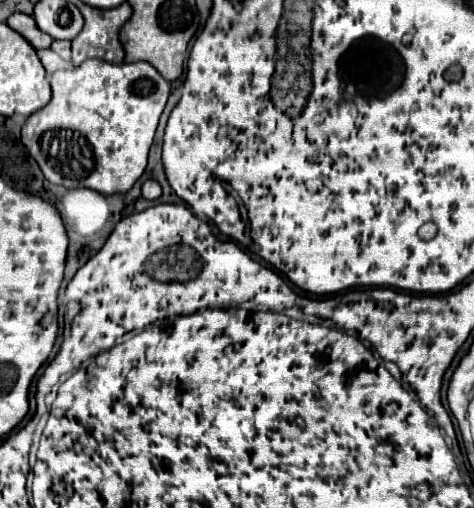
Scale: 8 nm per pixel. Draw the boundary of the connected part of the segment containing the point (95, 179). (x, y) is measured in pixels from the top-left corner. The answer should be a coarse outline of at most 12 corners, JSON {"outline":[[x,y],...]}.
{"outline":[[145,61],[51,75],[21,127],[47,181],[127,193],[169,81]]}

